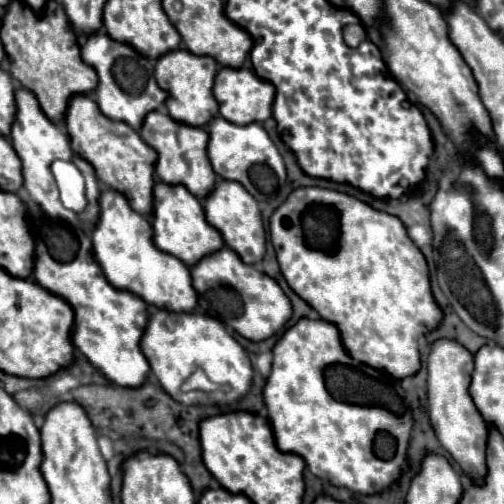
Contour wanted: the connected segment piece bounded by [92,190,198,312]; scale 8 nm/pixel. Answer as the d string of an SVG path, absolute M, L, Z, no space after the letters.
M112 190L102 192L100 220L94 228L92 244L96 260L114 288L126 290L142 298L146 304L168 312L194 312L198 298L192 286L190 268L182 260L156 248L150 220L134 212L122 194Z

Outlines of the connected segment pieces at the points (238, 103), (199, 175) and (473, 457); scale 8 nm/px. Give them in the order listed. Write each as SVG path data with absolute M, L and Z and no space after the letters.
M222 68L216 76L214 96L220 104L220 114L228 118L232 124L248 124L248 122L264 122L272 116L274 102L274 86L262 78L258 78L252 70L246 68Z
M150 112L140 128L140 136L142 140L152 146L158 152L158 160L156 160L156 174L160 176L162 182L166 184L180 184L186 186L196 198L206 198L216 184L216 174L208 162L208 130L206 128L194 128L194 126L186 126L180 124L176 120L172 120L168 114L164 112Z
M436 340L428 356L428 406L430 422L446 452L456 460L462 472L476 484L486 478L486 442L488 424L476 410L468 392L474 372L474 356L454 340Z

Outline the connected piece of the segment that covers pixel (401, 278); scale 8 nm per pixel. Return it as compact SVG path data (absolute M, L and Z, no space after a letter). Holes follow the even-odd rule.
M296 188L288 198L286 198L288 204L296 204L296 208L286 208L282 210L282 206L272 214L270 218L270 240L272 240L272 246L276 248L276 256L278 256L278 264L280 264L280 270L288 282L288 286L302 298L306 300L320 316L322 320L334 324L338 330L340 330L340 336L342 336L342 342L344 342L344 348L348 350L348 354L352 354L352 358L356 358L358 362L370 366L370 368L376 368L376 370L384 370L386 374L390 374L392 378L396 380L402 380L402 378L408 378L412 374L416 374L420 370L420 352L418 352L418 338L434 328L440 326L442 322L442 310L438 306L438 302L434 300L432 296L432 288L430 288L430 272L428 272L428 264L426 264L426 258L424 254L420 252L420 248L416 248L416 244L410 240L408 232L406 232L406 226L402 224L400 218L392 216L392 214L386 214L386 212L378 212L374 210L372 206L356 200L354 196L348 196L348 194L342 194L342 192L336 192L336 190L326 190L326 188ZM308 202L328 202L330 206L330 230L336 230L336 246L332 252L328 250L318 250L318 248L310 248L306 246L306 242L300 242L300 214L304 212L304 206L308 206Z

